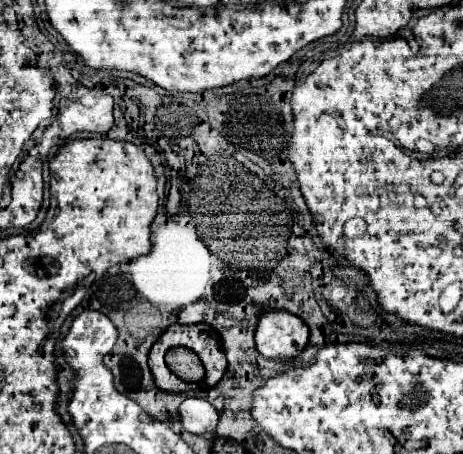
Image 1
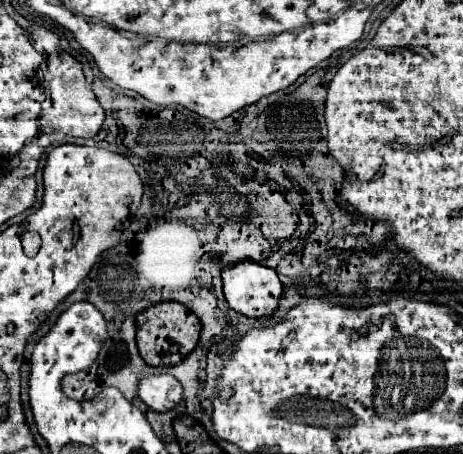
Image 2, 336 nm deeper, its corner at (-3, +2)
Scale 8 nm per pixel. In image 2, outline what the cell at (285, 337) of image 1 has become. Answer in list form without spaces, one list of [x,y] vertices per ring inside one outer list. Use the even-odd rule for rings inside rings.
[[[241,261],[235,263],[227,269],[223,269],[223,295],[229,303],[229,307],[241,315],[247,317],[263,317],[269,315],[277,309],[281,293],[283,293],[283,285],[277,277],[277,273],[273,269],[267,269],[265,265],[259,265],[255,261]]]

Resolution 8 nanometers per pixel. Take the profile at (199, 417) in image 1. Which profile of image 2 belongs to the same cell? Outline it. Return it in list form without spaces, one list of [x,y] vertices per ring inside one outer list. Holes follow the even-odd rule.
[[[163,373],[163,375],[149,375],[143,377],[137,385],[137,397],[153,411],[169,411],[175,409],[181,403],[183,397],[183,387],[181,383]]]

